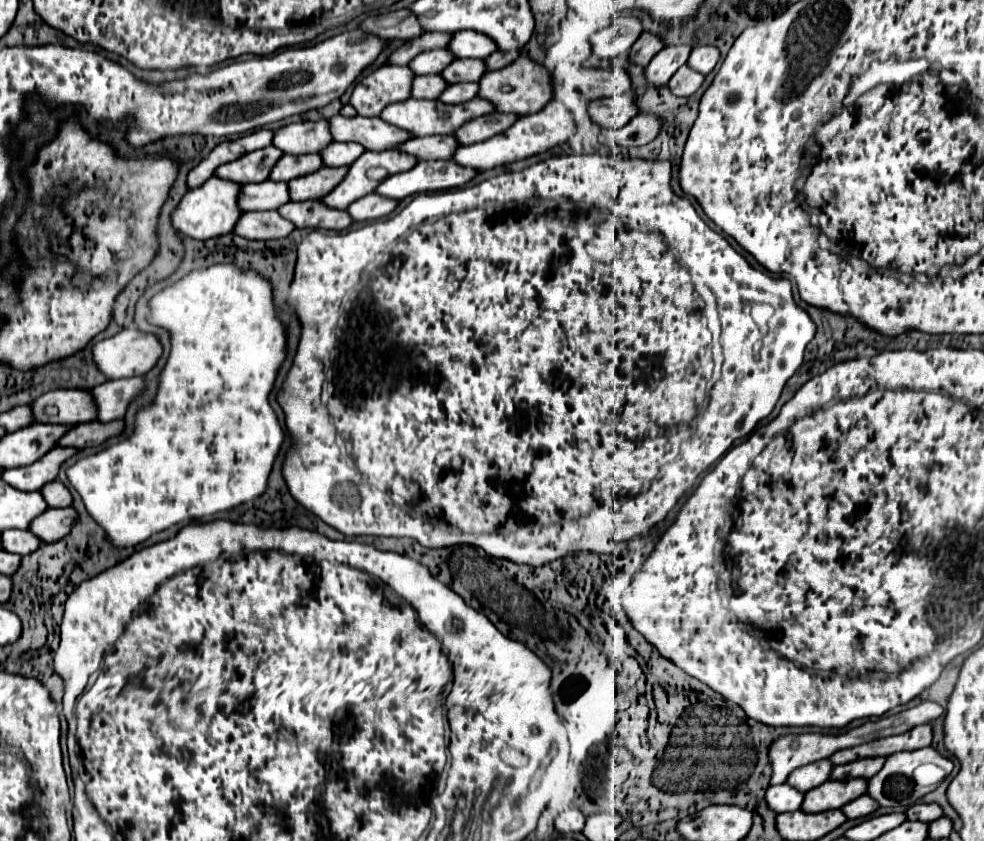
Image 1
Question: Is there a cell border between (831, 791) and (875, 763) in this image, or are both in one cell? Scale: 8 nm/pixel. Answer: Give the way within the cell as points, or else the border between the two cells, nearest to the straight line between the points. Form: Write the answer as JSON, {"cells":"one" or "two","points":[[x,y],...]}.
{"cells":"two","points":[[829,779],[836,781],[847,780],[852,778],[865,778],[868,781]]}

